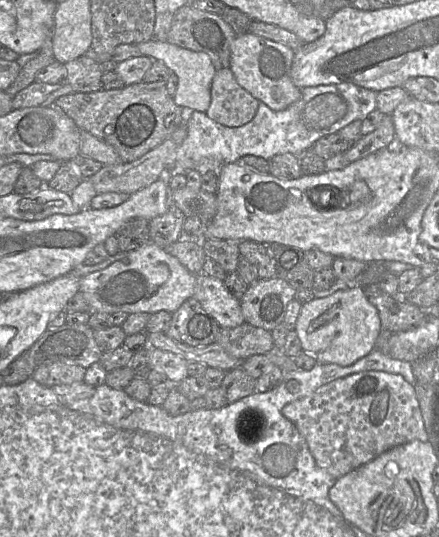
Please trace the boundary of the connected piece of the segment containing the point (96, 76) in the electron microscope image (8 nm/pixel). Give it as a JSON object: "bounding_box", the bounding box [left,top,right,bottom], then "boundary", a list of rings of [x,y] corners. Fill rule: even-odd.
{"bounding_box":[64,55,103,93],"boundary":[[[83,55],[64,64],[67,70],[66,83],[74,92],[89,93],[101,90],[103,72],[100,64]]]}

